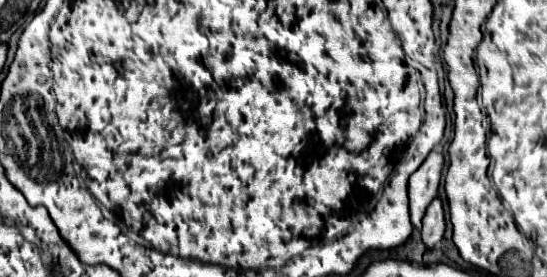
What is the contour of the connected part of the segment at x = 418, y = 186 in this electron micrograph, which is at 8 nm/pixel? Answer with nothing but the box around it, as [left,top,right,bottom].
[409,151,443,229]

